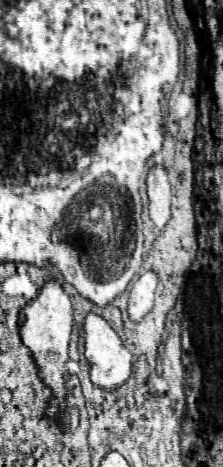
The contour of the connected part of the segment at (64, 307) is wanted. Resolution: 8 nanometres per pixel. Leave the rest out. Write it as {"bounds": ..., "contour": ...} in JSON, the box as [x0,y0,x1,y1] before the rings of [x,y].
{"bounds":[21,282,73,430],"contour":[[[47,282],[37,298],[33,302],[29,302],[21,314],[21,340],[23,344],[31,350],[33,360],[39,368],[39,378],[41,382],[51,390],[51,398],[47,402],[45,408],[45,418],[55,420],[55,424],[65,430],[65,420],[63,420],[63,412],[65,412],[65,364],[69,360],[67,354],[67,346],[69,346],[69,336],[71,336],[71,328],[73,328],[73,308],[71,308],[71,300],[65,294],[65,290],[59,286],[59,282]]]}

